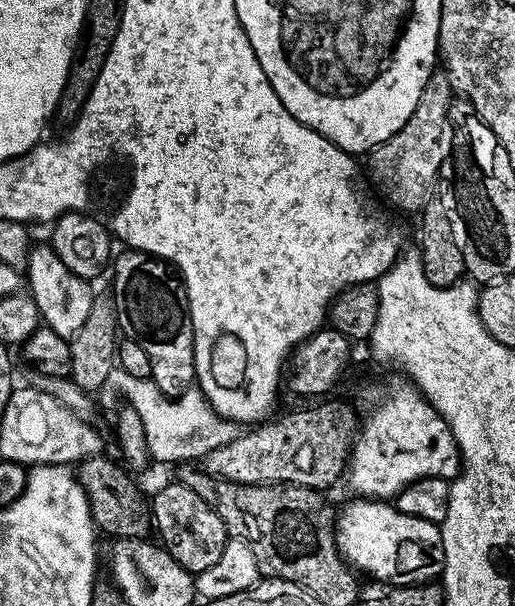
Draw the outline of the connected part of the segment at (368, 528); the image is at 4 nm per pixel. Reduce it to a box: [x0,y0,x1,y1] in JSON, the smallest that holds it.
[335,499,445,587]

